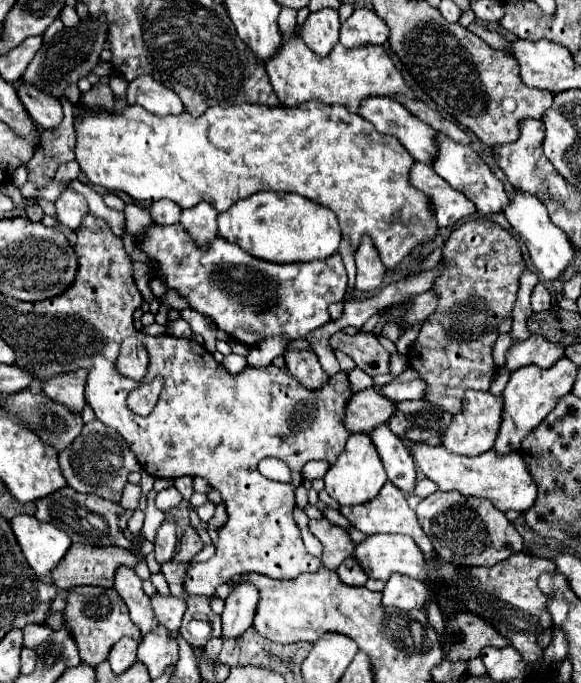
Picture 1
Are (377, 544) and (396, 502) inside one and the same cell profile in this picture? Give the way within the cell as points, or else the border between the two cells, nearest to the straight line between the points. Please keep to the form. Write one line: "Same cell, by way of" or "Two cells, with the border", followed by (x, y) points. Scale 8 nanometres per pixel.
Two cells, with the border (368, 536), (375, 534), (402, 534), (412, 537), (416, 545), (420, 547), (426, 560), (427, 567), (424, 577)

